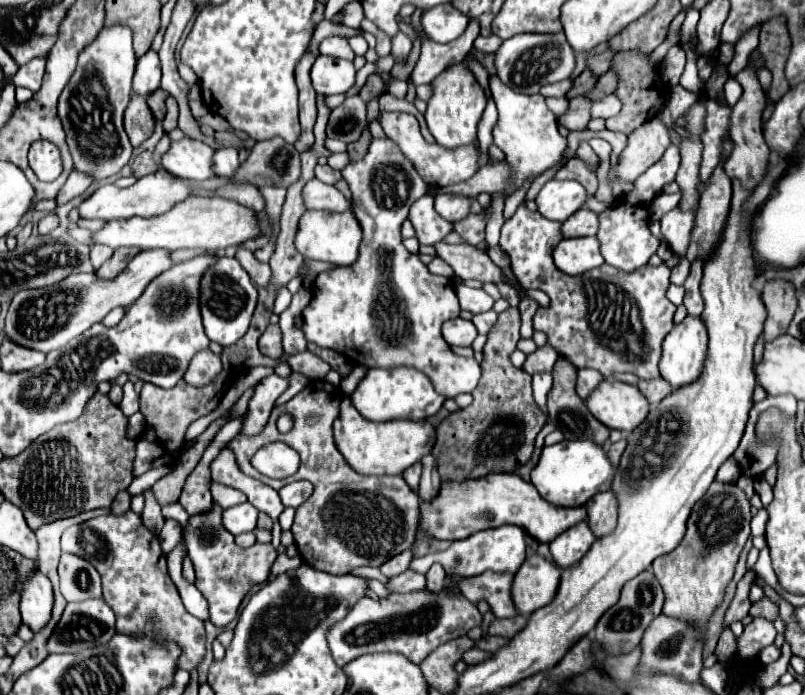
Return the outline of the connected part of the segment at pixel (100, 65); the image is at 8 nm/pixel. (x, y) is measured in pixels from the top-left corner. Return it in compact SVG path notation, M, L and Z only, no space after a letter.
M122 24L102 28L98 38L80 54L78 68L60 94L58 116L66 132L66 144L70 148L74 168L88 174L92 182L118 174L132 158L134 148L124 132L122 116L130 102L134 68L136 56L130 28Z

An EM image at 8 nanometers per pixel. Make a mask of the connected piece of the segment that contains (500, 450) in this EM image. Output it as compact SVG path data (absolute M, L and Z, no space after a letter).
M508 308L498 314L496 324L488 332L482 360L482 378L472 392L474 402L468 408L448 414L436 428L436 444L432 454L438 460L438 470L444 480L462 482L466 478L482 478L492 470L514 472L530 460L536 434L546 424L546 416L532 398L532 376L510 364L510 354L516 350L518 340L520 312L518 308Z

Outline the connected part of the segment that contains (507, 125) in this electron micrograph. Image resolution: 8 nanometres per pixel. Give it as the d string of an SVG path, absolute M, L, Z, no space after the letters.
M490 76L490 92L498 106L498 122L492 128L494 144L504 152L506 162L512 170L512 186L504 190L504 198L514 194L528 178L538 178L542 172L554 168L566 154L568 142L556 128L556 116L548 110L542 94L520 94L504 86L500 78Z

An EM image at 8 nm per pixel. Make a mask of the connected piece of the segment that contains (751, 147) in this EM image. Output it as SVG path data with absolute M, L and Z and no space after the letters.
M754 50L752 56L750 56L750 66L746 66L736 76L736 80L744 88L744 94L736 102L736 106L732 106L732 114L730 114L732 122L728 126L730 136L734 140L734 152L728 158L728 162L726 162L724 168L726 168L726 174L730 178L740 178L746 188L756 188L762 182L766 166L768 166L768 154L770 154L770 148L766 146L764 136L762 136L762 128L760 128L760 116L762 116L764 106L766 106L766 100L764 100L762 86L760 86L760 82L756 78L756 70L758 68L764 68L764 60L762 60L762 54L758 50Z

